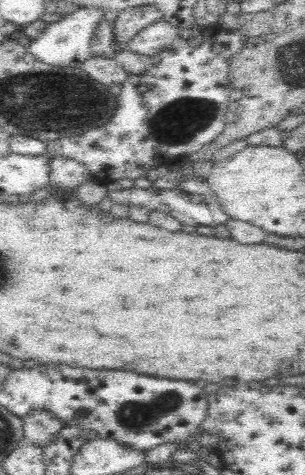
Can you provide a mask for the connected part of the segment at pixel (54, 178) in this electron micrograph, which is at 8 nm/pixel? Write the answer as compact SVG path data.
M47 156L50 185L67 188L77 188L79 184L92 177L89 169L80 162L60 156Z

